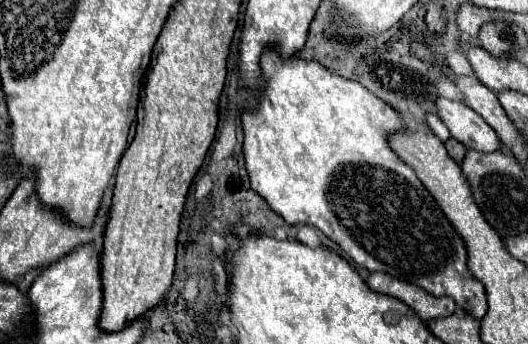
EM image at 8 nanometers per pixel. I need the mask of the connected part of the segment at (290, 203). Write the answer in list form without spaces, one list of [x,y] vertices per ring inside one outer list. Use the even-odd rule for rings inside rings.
[[[268,48],[260,66],[264,74],[260,106],[256,112],[242,114],[244,158],[252,188],[288,224],[316,226],[356,264],[366,266],[370,272],[384,272],[416,284],[434,296],[452,296],[462,310],[482,320],[488,310],[486,290],[468,270],[468,250],[462,236],[448,222],[416,172],[388,144],[388,136],[406,130],[398,112],[370,94],[360,82],[344,80],[314,60],[282,58]]]

